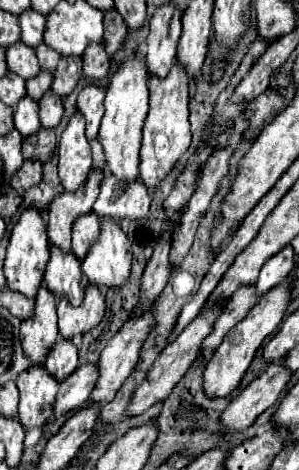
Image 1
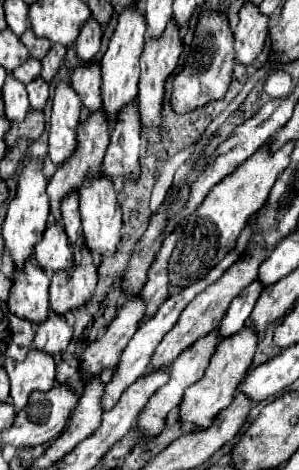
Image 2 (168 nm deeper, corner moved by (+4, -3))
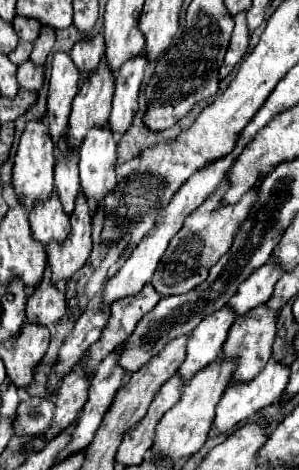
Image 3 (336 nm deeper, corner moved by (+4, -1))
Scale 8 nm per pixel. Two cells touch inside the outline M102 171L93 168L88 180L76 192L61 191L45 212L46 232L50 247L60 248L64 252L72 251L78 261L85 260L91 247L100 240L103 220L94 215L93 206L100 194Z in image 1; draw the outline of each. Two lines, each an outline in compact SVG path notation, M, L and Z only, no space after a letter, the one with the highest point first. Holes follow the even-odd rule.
M93 168L88 180L76 192L61 191L47 207L45 219L50 247L60 248L64 252L71 251L73 223L93 211L100 194L102 171Z
M91 211L89 215L82 216L73 223L70 248L78 261L85 260L91 247L100 240L102 222L103 220L98 219L94 211Z

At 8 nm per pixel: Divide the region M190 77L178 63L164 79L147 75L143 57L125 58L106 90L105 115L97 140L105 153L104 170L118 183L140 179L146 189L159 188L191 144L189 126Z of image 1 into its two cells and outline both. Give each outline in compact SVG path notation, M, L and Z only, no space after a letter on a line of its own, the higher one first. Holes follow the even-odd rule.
M143 57L125 58L106 90L104 99L105 115L101 119L97 140L105 153L104 170L113 175L118 183L132 184L140 173L140 145L142 124L148 113L148 75Z
M178 63L164 79L148 77L148 113L142 124L138 179L146 189L159 188L191 144L189 126L190 77Z

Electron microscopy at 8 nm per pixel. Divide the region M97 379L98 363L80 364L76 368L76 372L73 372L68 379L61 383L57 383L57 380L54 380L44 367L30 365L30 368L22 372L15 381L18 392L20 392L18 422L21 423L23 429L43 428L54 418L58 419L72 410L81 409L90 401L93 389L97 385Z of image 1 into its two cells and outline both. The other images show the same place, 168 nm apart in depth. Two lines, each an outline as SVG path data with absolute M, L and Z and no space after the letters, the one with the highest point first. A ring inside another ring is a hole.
M86 362L76 368L76 372L60 383L54 403L54 418L60 418L72 410L88 404L93 389L97 385L98 363Z
M30 365L15 383L20 392L17 419L23 429L43 428L54 419L54 403L60 383L44 367Z

